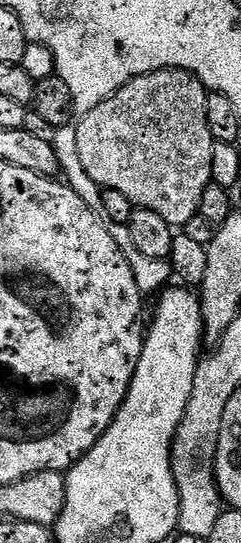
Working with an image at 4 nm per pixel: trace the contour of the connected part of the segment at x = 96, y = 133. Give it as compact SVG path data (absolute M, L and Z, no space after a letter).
M156 71L150 75L140 75L131 80L123 89L119 89L107 101L95 105L91 113L80 116L75 123L77 129L77 140L79 141L79 157L83 160L83 169L91 176L91 181L95 181L102 189L115 190L123 193L124 197L133 203L134 208L142 207L151 209L151 213L159 213L163 221L170 223L174 229L183 229L191 217L199 214L199 201L203 201L203 189L213 182L211 173L211 149L214 142L211 137L211 129L207 129L207 89L200 79L189 71Z

